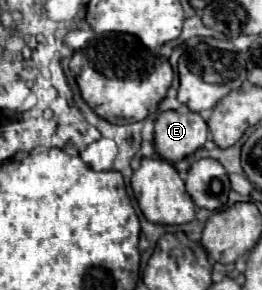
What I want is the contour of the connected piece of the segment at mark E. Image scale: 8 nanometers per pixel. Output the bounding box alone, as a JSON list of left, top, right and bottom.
[154,105,206,163]

